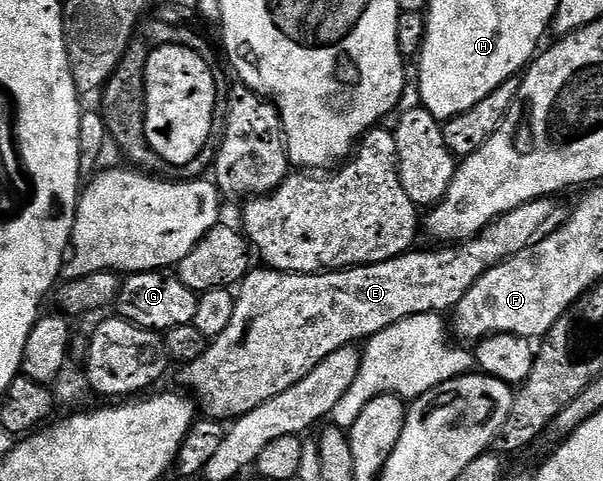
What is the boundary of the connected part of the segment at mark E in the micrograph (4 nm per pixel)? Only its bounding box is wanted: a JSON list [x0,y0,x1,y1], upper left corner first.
[181,197,569,422]

